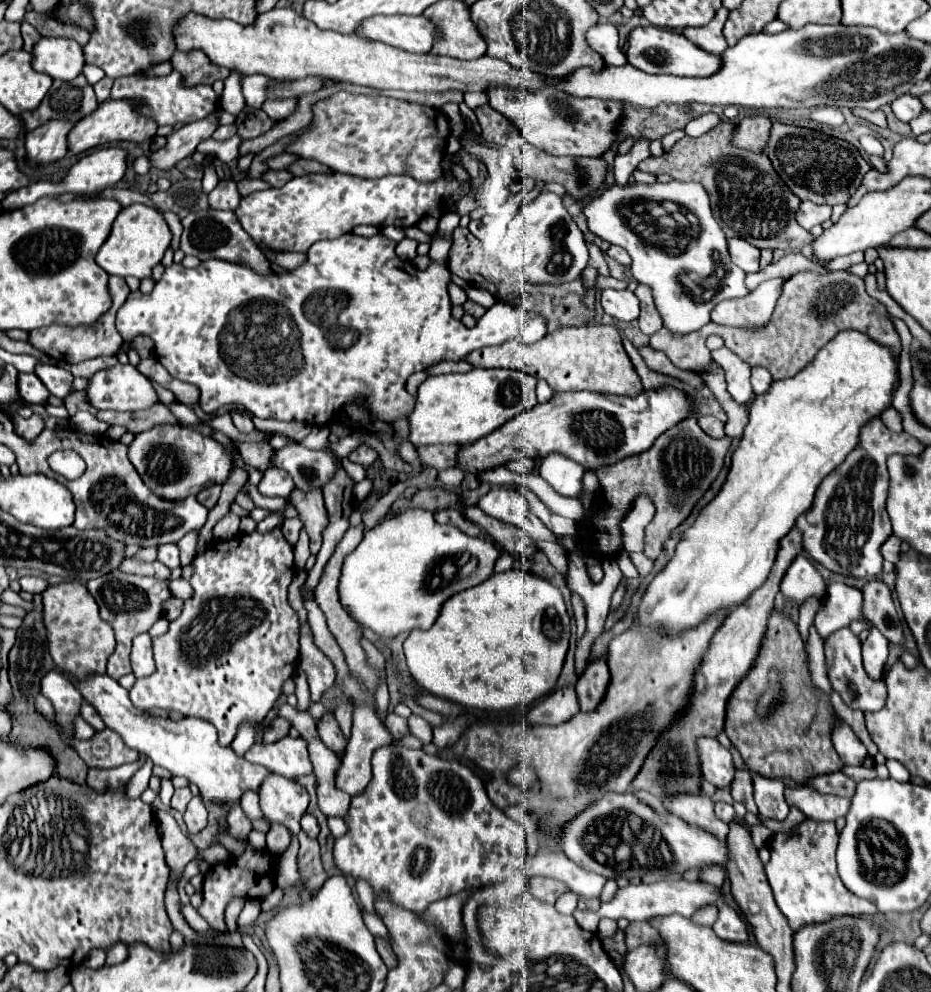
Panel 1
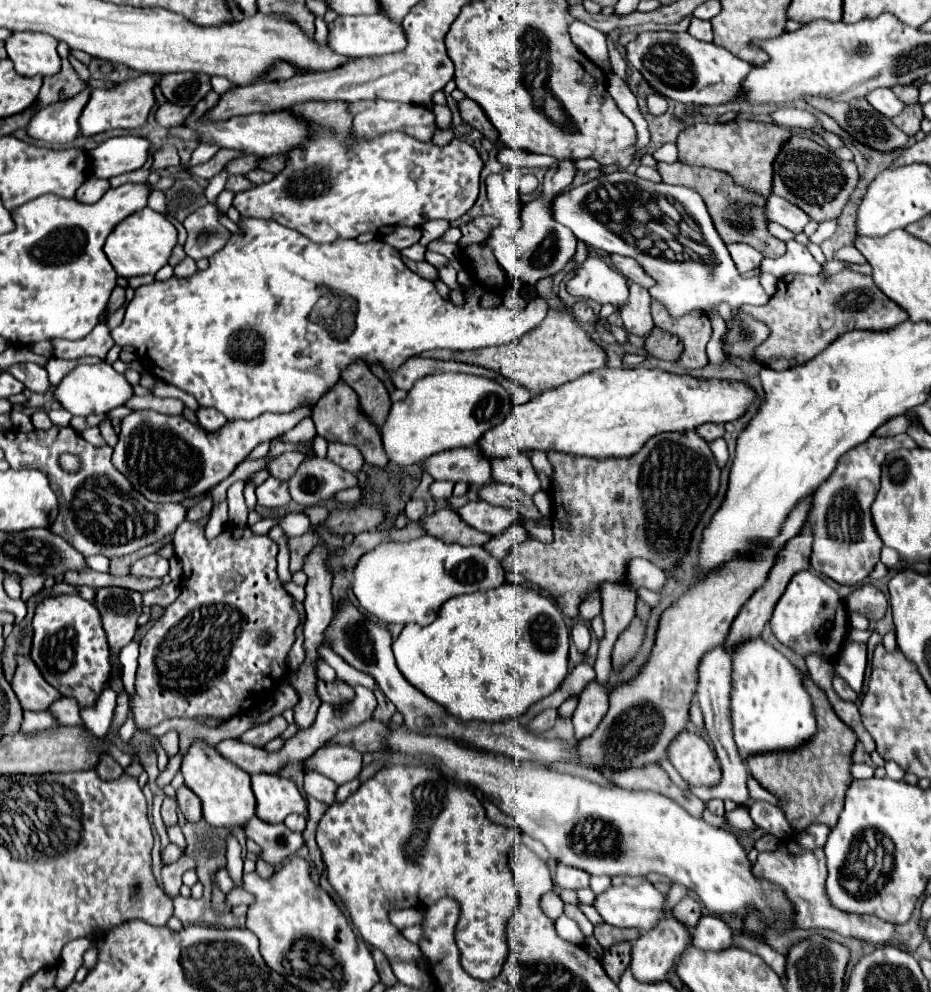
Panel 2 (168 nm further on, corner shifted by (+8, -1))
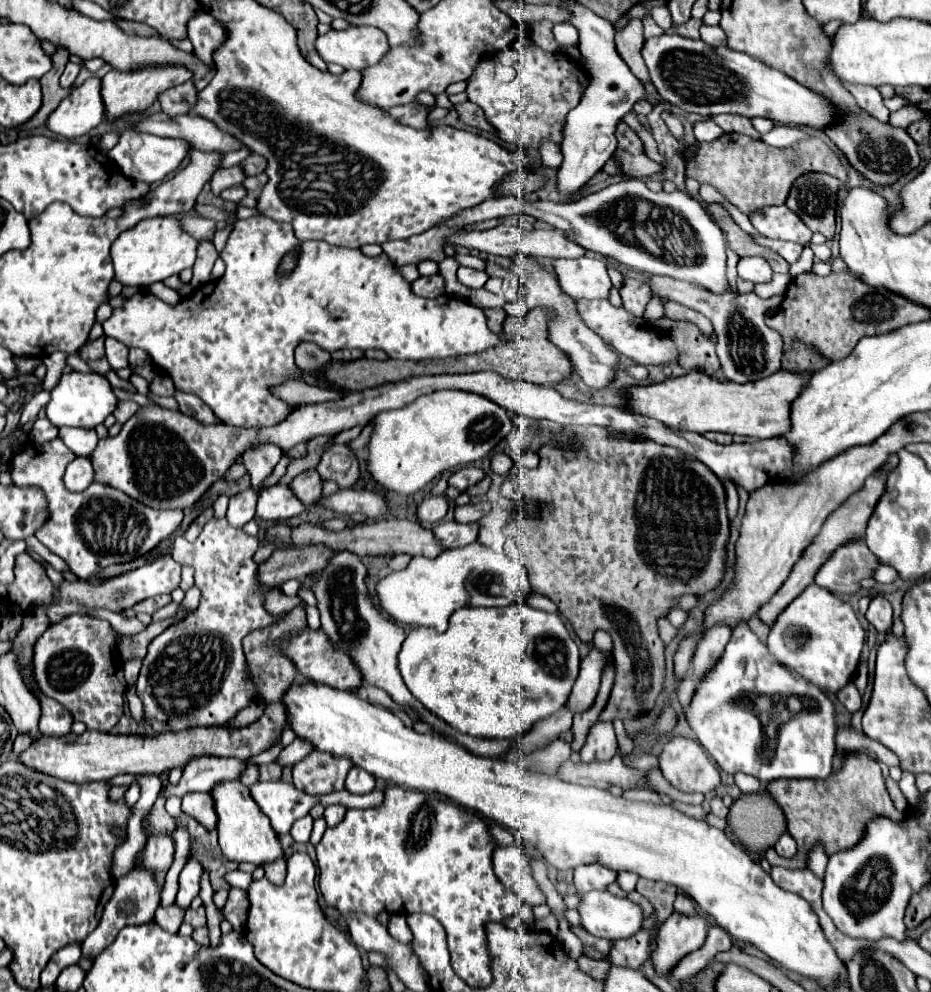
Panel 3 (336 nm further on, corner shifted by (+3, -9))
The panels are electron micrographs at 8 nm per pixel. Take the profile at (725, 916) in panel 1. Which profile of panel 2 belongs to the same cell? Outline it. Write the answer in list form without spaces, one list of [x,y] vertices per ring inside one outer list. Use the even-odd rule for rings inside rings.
[[[702,916],[692,932],[694,946],[702,950],[726,950],[734,944],[732,940],[732,928],[716,918],[716,916]]]

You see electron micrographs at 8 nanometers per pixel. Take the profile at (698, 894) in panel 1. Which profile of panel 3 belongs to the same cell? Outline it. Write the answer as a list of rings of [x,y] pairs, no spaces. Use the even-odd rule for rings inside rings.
[[[607,890],[581,894],[577,912],[581,916],[581,926],[589,934],[607,940],[633,936],[641,930],[643,922],[643,912],[637,904],[627,898],[617,898]]]

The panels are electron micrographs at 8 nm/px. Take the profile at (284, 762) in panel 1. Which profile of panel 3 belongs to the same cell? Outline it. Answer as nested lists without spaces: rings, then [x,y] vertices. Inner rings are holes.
[[[215,756],[197,758],[185,766],[183,776],[177,784],[167,782],[163,796],[183,798],[189,792],[211,792],[211,788],[223,780],[237,780],[237,776],[243,770],[245,770],[245,764],[241,760],[215,758]]]

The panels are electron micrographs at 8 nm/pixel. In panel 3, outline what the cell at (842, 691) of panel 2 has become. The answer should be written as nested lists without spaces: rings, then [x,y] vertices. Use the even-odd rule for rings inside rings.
[[[847,684],[843,690],[839,690],[837,698],[849,712],[857,712],[861,708],[862,696],[859,694],[859,690],[855,688],[855,684]]]

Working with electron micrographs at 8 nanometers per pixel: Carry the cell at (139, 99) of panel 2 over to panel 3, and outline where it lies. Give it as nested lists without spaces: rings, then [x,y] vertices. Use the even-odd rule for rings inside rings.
[[[179,64],[175,68],[143,68],[143,72],[119,72],[117,68],[111,68],[103,78],[103,90],[101,90],[107,118],[113,120],[121,118],[123,114],[141,112],[157,100],[159,92],[165,92],[167,88],[183,84],[187,80],[191,80],[191,70],[179,68]]]

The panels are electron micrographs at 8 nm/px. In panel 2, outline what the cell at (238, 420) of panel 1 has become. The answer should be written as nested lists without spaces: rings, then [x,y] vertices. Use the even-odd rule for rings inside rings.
[[[200,408],[196,416],[198,416],[202,428],[204,428],[204,430],[210,430],[210,432],[220,430],[220,428],[228,422],[226,416],[222,416],[222,412],[218,412],[218,410],[214,410],[214,408]]]

